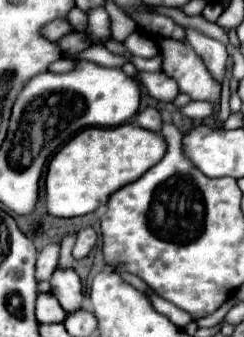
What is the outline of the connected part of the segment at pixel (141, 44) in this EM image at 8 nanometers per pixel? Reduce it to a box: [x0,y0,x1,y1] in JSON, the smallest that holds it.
[125,32,159,58]

